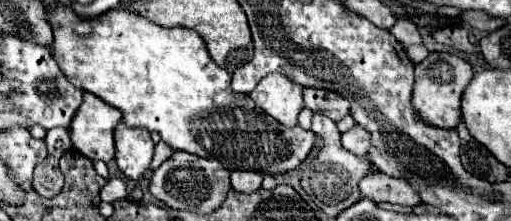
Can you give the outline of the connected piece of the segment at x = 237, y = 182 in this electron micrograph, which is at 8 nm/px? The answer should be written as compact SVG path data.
M234 171L232 173L232 189L242 191L242 193L252 193L260 189L264 175L256 171Z

